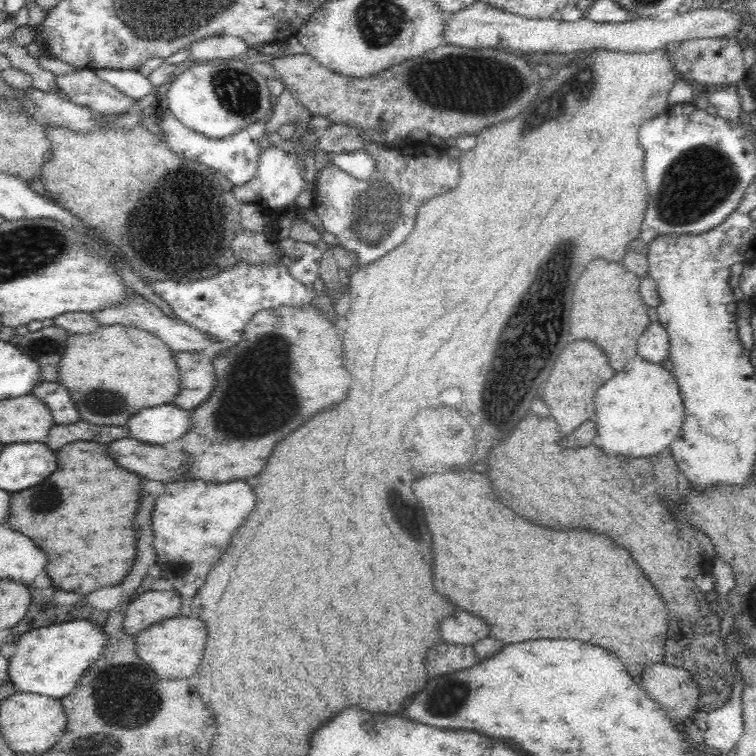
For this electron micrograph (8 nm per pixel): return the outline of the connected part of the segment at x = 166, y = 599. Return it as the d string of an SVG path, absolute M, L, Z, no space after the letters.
M150 589L130 601L123 622L124 630L137 635L152 623L186 613L181 603L182 596L175 589L158 591Z

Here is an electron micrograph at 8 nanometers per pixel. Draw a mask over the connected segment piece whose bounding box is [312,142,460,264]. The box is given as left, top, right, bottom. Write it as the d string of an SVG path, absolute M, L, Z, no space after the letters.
M367 142L363 149L376 160L371 176L361 181L334 165L324 167L314 180L312 208L322 221L324 228L336 236L338 246L342 246L350 254L356 252L360 264L368 264L378 260L405 241L411 233L417 208L434 193L439 195L457 187L460 171L458 160L454 158L450 160L448 155L442 156L438 154L438 150L434 152L426 144L418 144L418 142L398 150L395 147Z

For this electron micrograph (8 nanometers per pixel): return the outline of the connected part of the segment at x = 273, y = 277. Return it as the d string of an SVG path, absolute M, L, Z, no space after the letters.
M240 260L210 278L181 281L168 278L146 283L172 306L177 318L204 332L210 339L226 342L233 347L242 341L246 325L261 310L279 306L304 308L312 300L312 293L306 289L306 285L290 275L280 260L267 265Z

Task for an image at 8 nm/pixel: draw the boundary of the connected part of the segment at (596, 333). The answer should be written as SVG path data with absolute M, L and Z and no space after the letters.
M596 258L586 266L574 290L570 334L574 340L596 342L615 373L624 369L630 358L637 355L638 340L651 323L639 284L639 278L624 264Z

